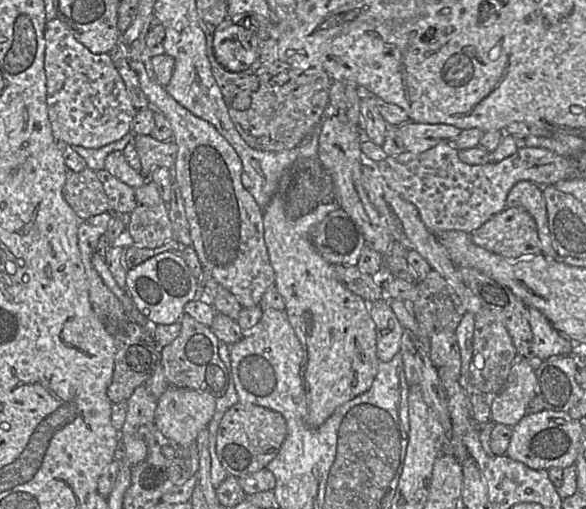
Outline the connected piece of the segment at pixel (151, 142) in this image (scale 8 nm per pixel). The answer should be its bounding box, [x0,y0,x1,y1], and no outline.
[132,135,178,180]

